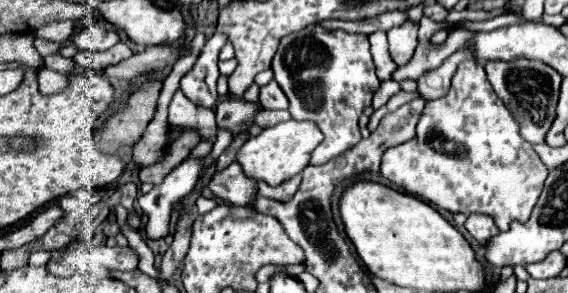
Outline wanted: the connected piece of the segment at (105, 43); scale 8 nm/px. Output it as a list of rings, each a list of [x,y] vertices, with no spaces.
[[[92,25],[92,27],[86,27],[84,31],[80,31],[80,35],[74,35],[72,41],[76,43],[78,49],[106,51],[112,45],[116,45],[120,39],[118,39],[116,31],[108,31],[108,29],[102,29],[98,25]]]

